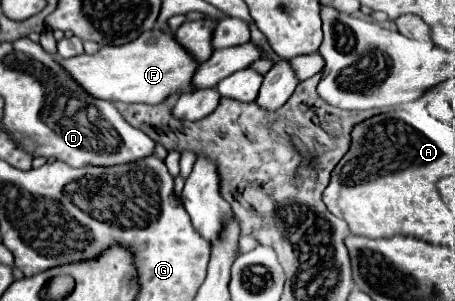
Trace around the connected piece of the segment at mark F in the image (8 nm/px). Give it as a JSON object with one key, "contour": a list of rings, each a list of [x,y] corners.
{"contour":[[[158,28],[140,34],[136,40],[124,46],[102,46],[92,56],[82,54],[70,60],[60,60],[60,64],[94,98],[142,104],[158,104],[172,96],[190,92],[192,74],[200,66],[190,56],[190,52],[176,40],[174,32],[162,32]]]}

